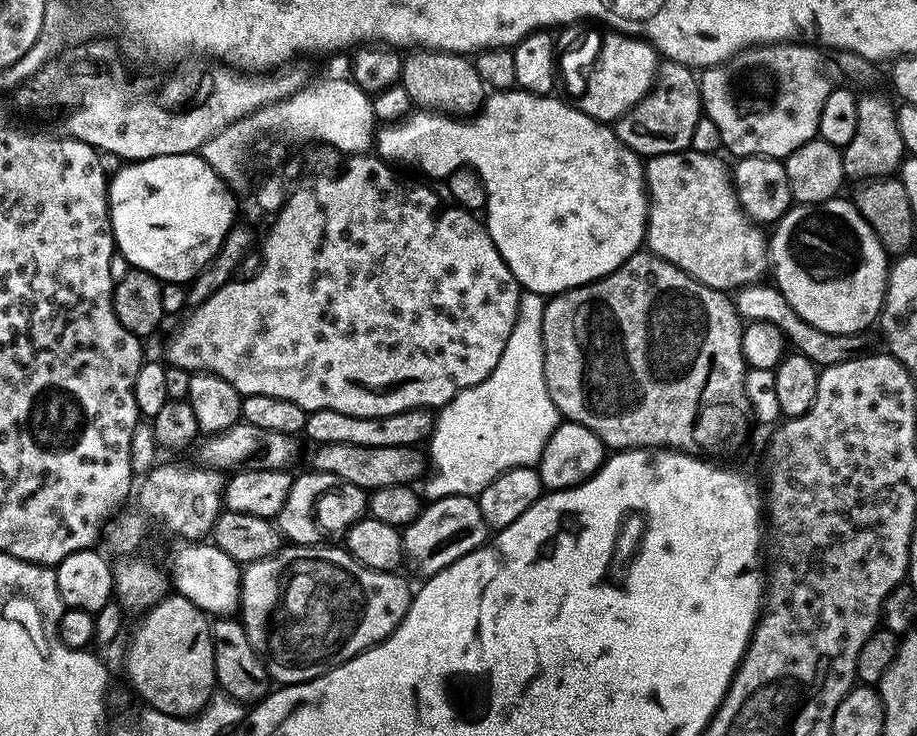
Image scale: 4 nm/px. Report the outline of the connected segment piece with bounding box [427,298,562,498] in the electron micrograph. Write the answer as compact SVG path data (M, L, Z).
M528 299L521 303L516 313L516 325L510 330L510 338L506 338L506 350L502 350L498 366L494 366L492 373L482 382L462 390L439 409L430 437L430 460L439 469L439 475L427 481L429 497L476 498L503 472L539 465L550 434L554 434L562 422L560 411L550 398L550 390L546 390L542 334L544 310L539 299Z

